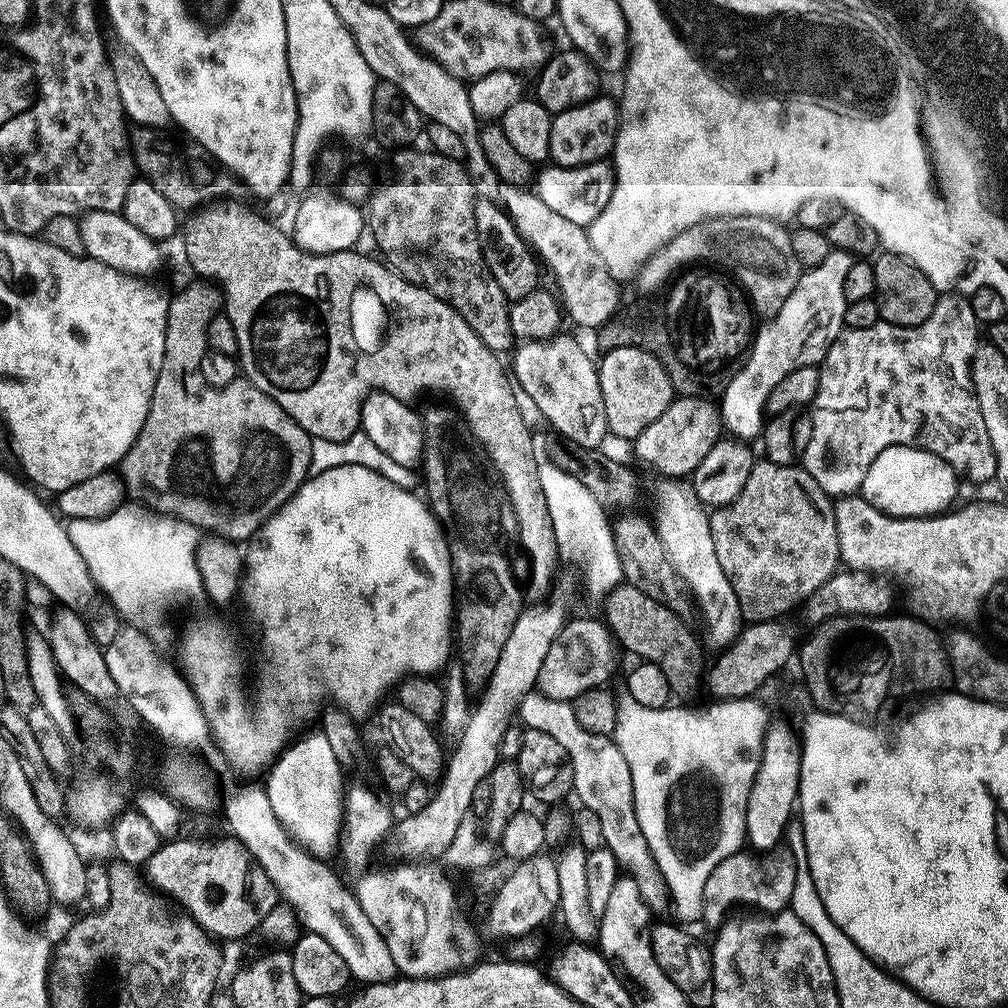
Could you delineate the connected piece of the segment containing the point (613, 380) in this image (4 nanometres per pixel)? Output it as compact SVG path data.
M622 346L603 353L598 364L600 373L600 389L604 395L604 405L609 417L620 424L624 424L625 433L639 434L646 426L653 424L671 405L674 399L674 385L668 372L664 369L664 361L660 357L650 354L634 346Z

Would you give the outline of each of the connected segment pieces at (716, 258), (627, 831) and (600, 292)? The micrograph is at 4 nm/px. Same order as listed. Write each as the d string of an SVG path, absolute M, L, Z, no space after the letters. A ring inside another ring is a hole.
M722 216L719 220L704 220L690 226L659 248L636 273L634 284L644 292L652 292L664 283L667 285L681 270L704 262L700 260L709 260L712 266L725 264L732 268L731 275L756 306L775 305L785 300L800 281L802 271L798 258L794 258L794 250L790 250L790 232L783 223L764 216Z
M530 692L522 699L518 716L521 723L527 728L542 730L543 733L550 735L561 743L562 748L566 750L568 759L574 770L573 791L576 798L580 798L580 804L594 812L599 820L601 839L605 845L610 848L615 856L619 869L628 870L629 877L639 884L640 882L640 836L642 828L638 824L636 810L633 806L633 776L630 774L629 763L625 756L615 745L613 739L609 736L596 735L593 732L586 731L579 726L578 720L574 717L573 708L569 701L550 699L541 692Z
M511 186L505 191L506 196L502 202L508 214L522 225L527 239L534 242L539 257L546 263L547 271L549 268L556 275L556 282L566 300L565 302L563 298L567 317L569 314L575 325L595 329L605 324L617 313L615 310L620 298L620 286L594 248L587 229L581 223L570 222L569 219L562 218L562 214L550 210L550 206L546 206L546 202L542 202L535 191Z

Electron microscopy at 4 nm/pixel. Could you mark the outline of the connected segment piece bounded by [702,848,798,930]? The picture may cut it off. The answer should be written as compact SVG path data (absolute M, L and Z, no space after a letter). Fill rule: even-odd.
M777 849L766 864L759 864L746 854L747 851L741 850L718 862L718 866L714 866L710 878L706 878L702 913L702 919L712 927L712 930L719 929L725 923L724 915L727 914L728 907L739 900L749 900L750 903L761 904L764 908L772 907L772 910L783 909L791 901L792 891L798 883L798 876L791 872L796 862L790 851L782 849Z

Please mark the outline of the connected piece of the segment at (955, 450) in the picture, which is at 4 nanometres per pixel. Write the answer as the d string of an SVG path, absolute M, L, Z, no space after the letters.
M944 294L937 299L930 318L913 328L881 322L866 326L866 330L845 328L840 333L842 342L835 340L834 350L828 350L830 360L822 361L832 368L840 364L840 372L832 374L832 382L817 379L814 393L814 407L830 414L810 416L812 429L808 441L802 444L802 467L824 492L836 496L859 493L874 458L895 444L925 448L953 467L964 468L972 480L992 480L996 476L996 456L968 456L968 440L960 440L960 432L968 432L968 428L976 432L976 424L983 424L973 387L976 328L971 299L964 294Z

